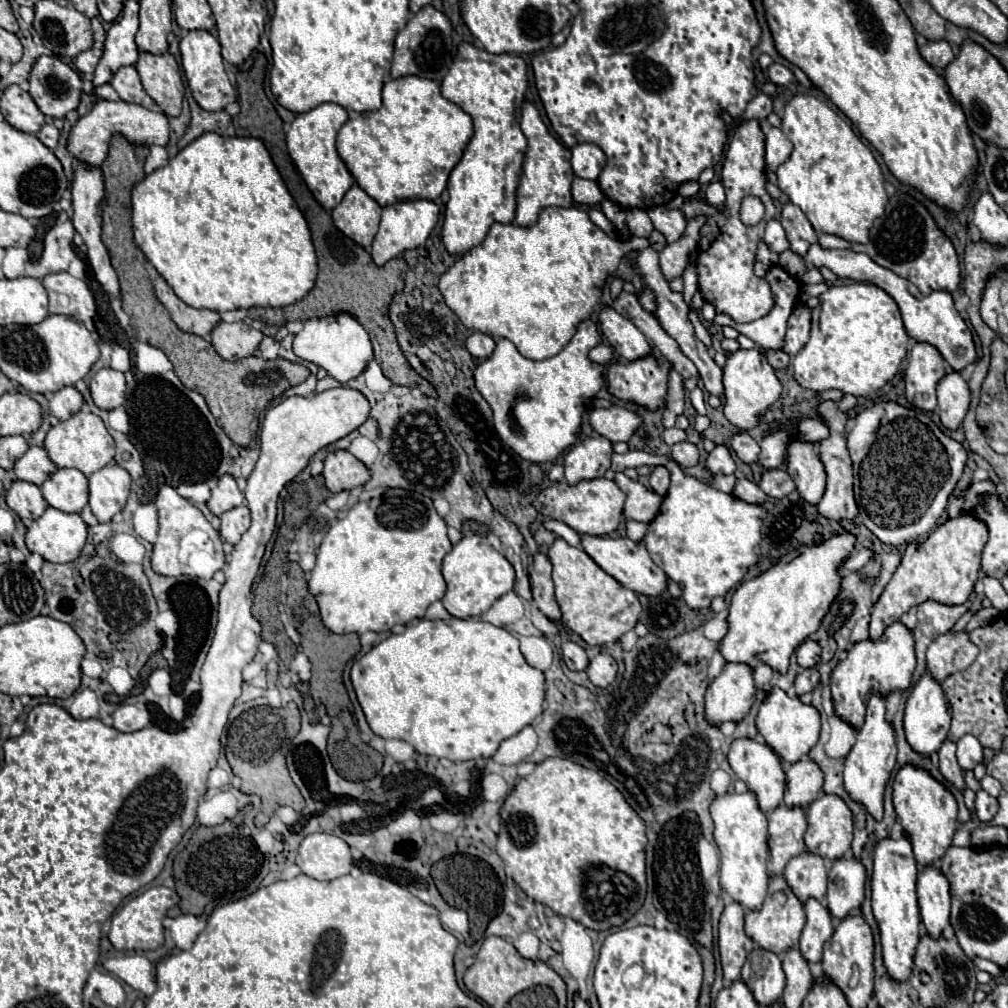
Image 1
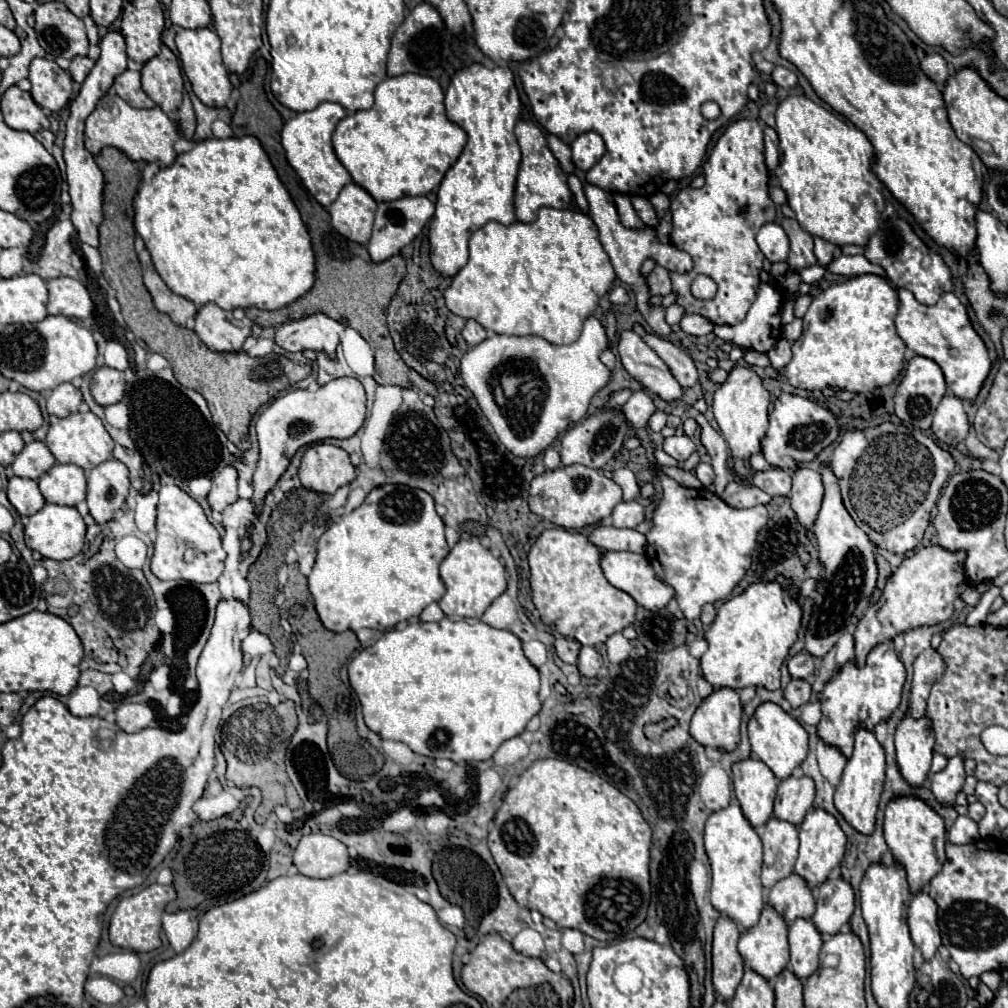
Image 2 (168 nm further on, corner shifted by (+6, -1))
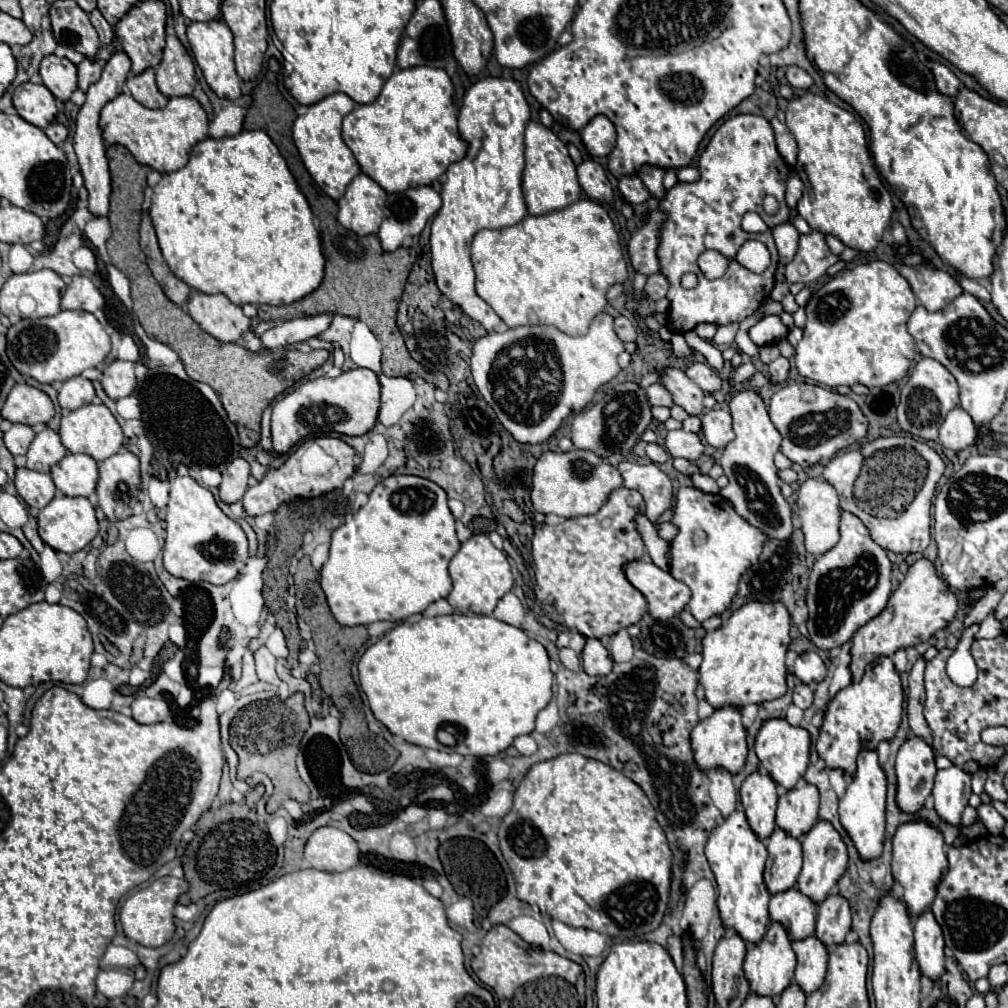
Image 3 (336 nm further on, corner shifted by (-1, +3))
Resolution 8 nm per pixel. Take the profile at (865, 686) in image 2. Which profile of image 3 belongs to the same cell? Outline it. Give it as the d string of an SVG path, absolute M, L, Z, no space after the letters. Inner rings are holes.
M886 656L878 658L866 668L864 678L858 684L850 684L848 688L840 690L824 712L816 752L826 762L826 768L844 770L846 774L854 776L856 758L862 752L862 746L866 746L866 750L876 750L882 740L890 742L896 736L902 718L902 702L904 692L892 660Z

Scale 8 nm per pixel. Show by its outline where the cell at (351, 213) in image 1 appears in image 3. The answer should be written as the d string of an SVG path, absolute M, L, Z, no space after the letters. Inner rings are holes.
M358 174L338 200L338 222L358 236L376 234L383 220L387 193L366 174Z

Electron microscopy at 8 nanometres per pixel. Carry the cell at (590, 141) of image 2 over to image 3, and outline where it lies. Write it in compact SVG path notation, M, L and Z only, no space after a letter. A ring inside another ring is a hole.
M598 114L594 116L582 130L580 130L580 136L582 136L582 142L588 150L590 156L594 158L600 158L600 156L608 156L616 144L616 128L614 124Z

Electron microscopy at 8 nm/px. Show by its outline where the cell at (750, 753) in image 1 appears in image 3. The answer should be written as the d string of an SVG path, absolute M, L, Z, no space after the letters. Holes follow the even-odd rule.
M754 772L744 780L740 788L740 802L744 806L744 814L752 832L760 840L766 840L776 828L776 800L776 782L768 774Z

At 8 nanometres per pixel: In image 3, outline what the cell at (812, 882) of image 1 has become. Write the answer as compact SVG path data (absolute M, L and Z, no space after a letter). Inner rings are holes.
M796 888L770 898L770 920L786 928L792 940L802 940L814 934L816 904Z

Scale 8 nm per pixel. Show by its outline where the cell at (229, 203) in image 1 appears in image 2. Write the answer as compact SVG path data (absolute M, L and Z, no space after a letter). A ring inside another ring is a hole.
M255 136L197 142L193 150L179 154L171 166L161 168L151 182L141 184L133 210L135 232L143 238L157 274L171 292L197 306L215 302L223 310L249 306L279 310L313 286L315 258L309 232Z

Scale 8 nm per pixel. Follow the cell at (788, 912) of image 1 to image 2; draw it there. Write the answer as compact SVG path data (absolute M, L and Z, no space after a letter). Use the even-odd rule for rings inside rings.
M767 904L759 922L753 928L747 928L739 938L739 952L745 966L759 972L767 980L775 978L789 962L787 934L787 922L773 906Z

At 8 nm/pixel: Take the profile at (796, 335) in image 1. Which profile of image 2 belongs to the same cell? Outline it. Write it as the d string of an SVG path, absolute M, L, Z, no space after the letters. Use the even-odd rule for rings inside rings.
M783 336L783 338L779 338L779 342L767 352L773 368L783 368L783 366L791 360L791 346L793 346L793 342L789 342L789 340Z

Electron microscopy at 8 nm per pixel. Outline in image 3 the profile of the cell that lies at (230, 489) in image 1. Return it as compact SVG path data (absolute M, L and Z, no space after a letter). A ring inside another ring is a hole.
M236 458L230 462L230 466L222 474L220 484L220 500L226 504L242 500L242 496L248 490L248 476L250 476L250 464L244 458Z

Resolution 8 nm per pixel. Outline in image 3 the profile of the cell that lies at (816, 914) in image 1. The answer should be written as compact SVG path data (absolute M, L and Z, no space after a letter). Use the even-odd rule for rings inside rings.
M804 938L804 940L794 940L792 950L796 952L796 974L794 982L800 986L804 994L812 994L822 986L824 976L826 976L826 966L828 966L828 952L826 946L816 938Z

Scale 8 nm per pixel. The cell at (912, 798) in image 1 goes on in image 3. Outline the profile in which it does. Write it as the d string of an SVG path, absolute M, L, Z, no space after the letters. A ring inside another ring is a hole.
M908 822L902 824L894 834L894 858L892 858L892 876L904 888L902 902L908 908L910 916L918 916L926 912L926 908L934 902L936 886L946 876L948 860L944 852L944 838L942 834L928 826L926 822Z

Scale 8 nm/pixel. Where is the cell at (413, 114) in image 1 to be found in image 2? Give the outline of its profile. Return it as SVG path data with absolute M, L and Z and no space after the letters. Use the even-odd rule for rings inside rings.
M419 74L385 78L375 88L373 108L343 118L333 132L337 158L355 184L363 186L375 202L429 194L455 164L465 142L465 130L445 114L441 86Z

